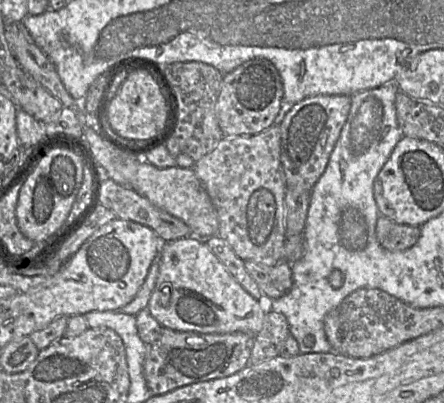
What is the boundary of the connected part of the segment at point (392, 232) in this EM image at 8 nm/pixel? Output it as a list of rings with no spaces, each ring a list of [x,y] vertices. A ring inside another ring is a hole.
[[[380,215],[376,224],[380,245],[390,252],[400,252],[412,247],[420,237],[420,227],[398,224]]]

